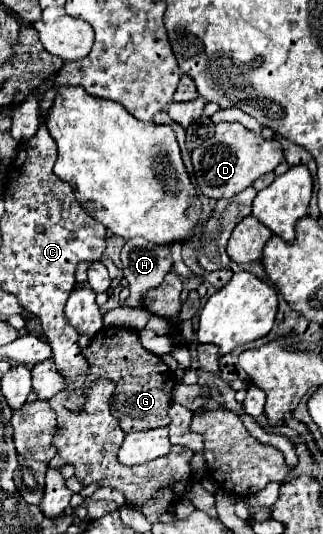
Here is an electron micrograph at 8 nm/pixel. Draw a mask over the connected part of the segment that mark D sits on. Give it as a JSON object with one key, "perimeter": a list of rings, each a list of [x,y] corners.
{"perimeter":[[[220,122],[210,140],[204,140],[200,148],[192,150],[192,164],[198,186],[204,196],[220,200],[240,194],[244,188],[252,186],[256,178],[266,172],[272,172],[284,160],[282,148],[274,140],[266,140],[238,122]]]}

